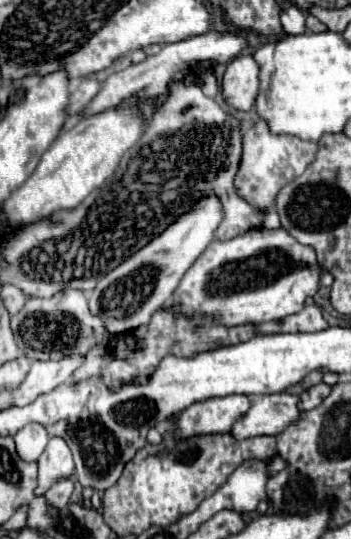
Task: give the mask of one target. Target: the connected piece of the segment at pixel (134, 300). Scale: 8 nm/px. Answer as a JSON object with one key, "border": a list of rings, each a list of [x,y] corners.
{"border":[[[201,196],[195,202],[195,206],[189,212],[175,218],[163,230],[163,234],[153,238],[137,254],[129,256],[125,262],[121,262],[115,270],[111,270],[105,278],[99,280],[97,288],[89,296],[89,308],[93,310],[93,314],[97,314],[103,320],[105,328],[111,334],[121,334],[149,324],[153,312],[157,312],[161,306],[165,306],[165,302],[169,302],[185,272],[215,240],[215,230],[221,222],[223,204],[219,196]]]}

